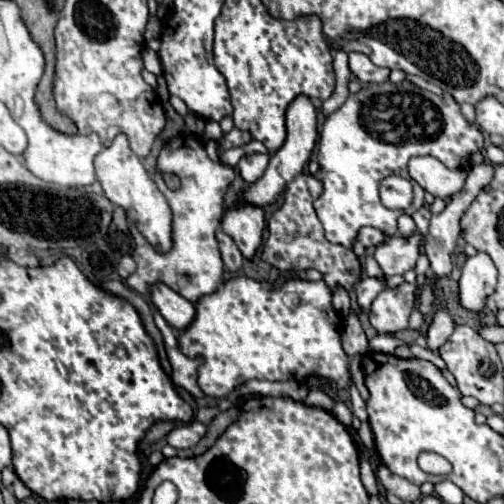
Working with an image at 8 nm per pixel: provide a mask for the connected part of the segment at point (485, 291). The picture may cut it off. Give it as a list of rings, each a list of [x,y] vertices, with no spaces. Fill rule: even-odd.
[[[474,253],[472,257],[466,259],[462,267],[462,277],[460,277],[460,303],[462,307],[482,313],[486,297],[494,291],[496,287],[496,265],[488,255]]]

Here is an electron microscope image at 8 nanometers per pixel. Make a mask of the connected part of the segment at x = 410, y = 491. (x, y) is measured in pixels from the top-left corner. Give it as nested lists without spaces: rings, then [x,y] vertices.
[[[384,465],[378,467],[378,479],[380,479],[380,483],[384,485],[384,489],[386,489],[388,493],[394,493],[396,497],[400,497],[400,499],[406,501],[406,503],[414,503],[414,501],[418,501],[420,495],[422,495],[418,485],[414,485],[412,481],[404,479],[404,477],[392,473],[392,471],[388,471],[388,467],[384,467]]]

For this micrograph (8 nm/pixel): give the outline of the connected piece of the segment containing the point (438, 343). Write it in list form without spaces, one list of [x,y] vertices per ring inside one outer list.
[[[440,307],[434,313],[434,319],[432,319],[430,329],[428,329],[428,335],[426,335],[428,349],[434,351],[434,353],[438,353],[438,349],[448,341],[448,337],[452,335],[452,331],[454,331],[454,319],[446,311],[446,307]]]

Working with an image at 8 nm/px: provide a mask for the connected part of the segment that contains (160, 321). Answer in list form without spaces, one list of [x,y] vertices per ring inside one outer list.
[[[154,311],[154,321],[156,321],[156,327],[160,329],[160,333],[164,337],[164,347],[166,347],[166,353],[168,353],[168,361],[172,365],[172,381],[178,387],[184,387],[190,395],[202,397],[202,391],[196,383],[198,363],[194,359],[186,357],[184,353],[180,353],[178,343],[176,343],[176,331],[164,321],[164,317],[158,311]]]

